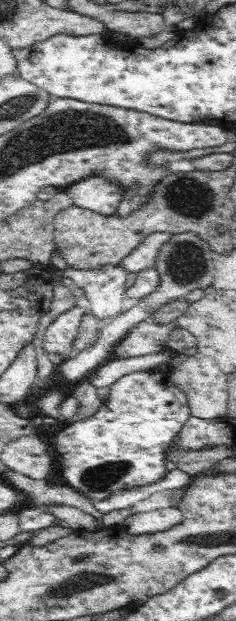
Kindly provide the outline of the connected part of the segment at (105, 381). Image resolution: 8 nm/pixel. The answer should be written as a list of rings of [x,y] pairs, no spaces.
[[[168,349],[146,356],[123,359],[112,358],[101,365],[95,373],[91,373],[87,379],[96,389],[109,387],[125,374],[131,374],[131,372],[137,372],[137,370],[153,369],[160,364],[167,364],[173,358],[175,358],[175,354]]]

